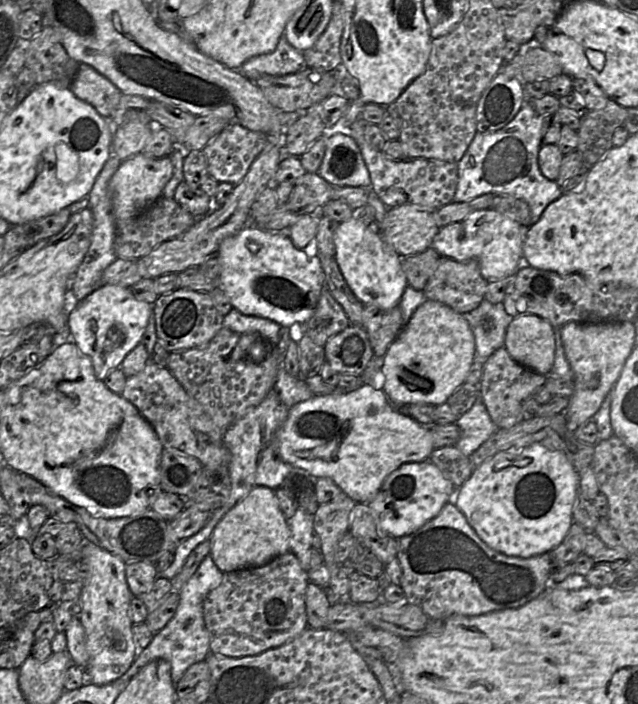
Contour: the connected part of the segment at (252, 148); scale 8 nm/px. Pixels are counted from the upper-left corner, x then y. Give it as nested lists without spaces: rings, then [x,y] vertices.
[[[228,125],[204,148],[208,175],[237,185],[268,143],[267,134],[241,125]]]

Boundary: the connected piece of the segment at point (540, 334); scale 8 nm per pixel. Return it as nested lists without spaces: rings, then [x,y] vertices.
[[[534,314],[514,317],[507,327],[503,347],[522,366],[548,375],[555,358],[553,328]]]

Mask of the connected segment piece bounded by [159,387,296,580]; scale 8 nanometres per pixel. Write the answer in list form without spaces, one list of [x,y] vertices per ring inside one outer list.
[[[273,389],[265,399],[252,410],[238,418],[225,432],[223,443],[230,452],[229,474],[231,490],[226,503],[211,514],[206,525],[193,536],[180,541],[175,549],[172,564],[159,574],[160,577],[171,580],[182,569],[191,552],[205,540],[209,540],[212,532],[221,518],[249,492],[258,486],[266,486],[275,490],[292,480],[296,484],[295,469],[284,462],[278,454],[276,433],[288,417],[288,408],[281,403],[277,392]]]

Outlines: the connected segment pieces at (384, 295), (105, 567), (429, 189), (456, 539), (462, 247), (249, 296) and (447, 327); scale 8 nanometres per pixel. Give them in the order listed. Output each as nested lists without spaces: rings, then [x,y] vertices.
[[[354,216],[339,224],[333,240],[337,264],[357,299],[381,310],[398,306],[408,286],[400,255],[376,231]]]
[[[83,538],[82,561],[89,567],[89,576],[80,595],[79,615],[89,654],[88,665],[84,668],[86,683],[105,685],[126,673],[138,654],[130,619],[130,602],[134,596],[127,585],[125,563],[119,557]]]
[[[359,118],[350,126],[350,136],[358,144],[371,178],[371,189],[388,207],[418,205],[426,210],[438,210],[453,201],[458,184],[458,164],[438,159],[396,160],[375,149],[365,138],[366,120]]]
[[[454,498],[421,528],[398,539],[396,558],[402,569],[400,586],[405,593],[406,601],[419,607],[433,620],[447,620],[454,616],[473,617],[518,608],[537,598],[550,584],[552,560],[549,553],[522,558],[507,556],[493,550],[476,534],[464,514],[454,504]]]
[[[488,208],[476,210],[464,219],[440,228],[431,248],[442,257],[456,261],[476,260],[487,282],[494,282],[515,274],[523,263],[523,242],[528,227],[501,212]]]
[[[249,223],[236,234],[225,238],[220,243],[216,256],[221,267],[218,287],[240,313],[266,318],[284,327],[290,327],[294,323],[305,324],[313,316],[321,291],[326,285],[325,274],[319,257],[310,257],[302,249],[296,248],[286,234],[270,232]]]
[[[427,299],[415,310],[384,355],[383,391],[390,402],[399,405],[443,404],[465,382],[475,359],[475,338],[464,315]]]

